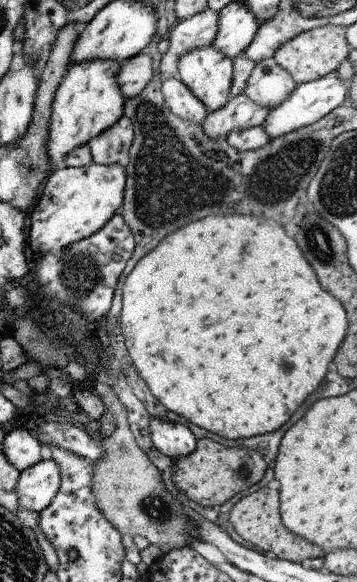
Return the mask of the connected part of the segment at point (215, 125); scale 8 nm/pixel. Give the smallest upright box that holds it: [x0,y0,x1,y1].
[202,95,269,139]

